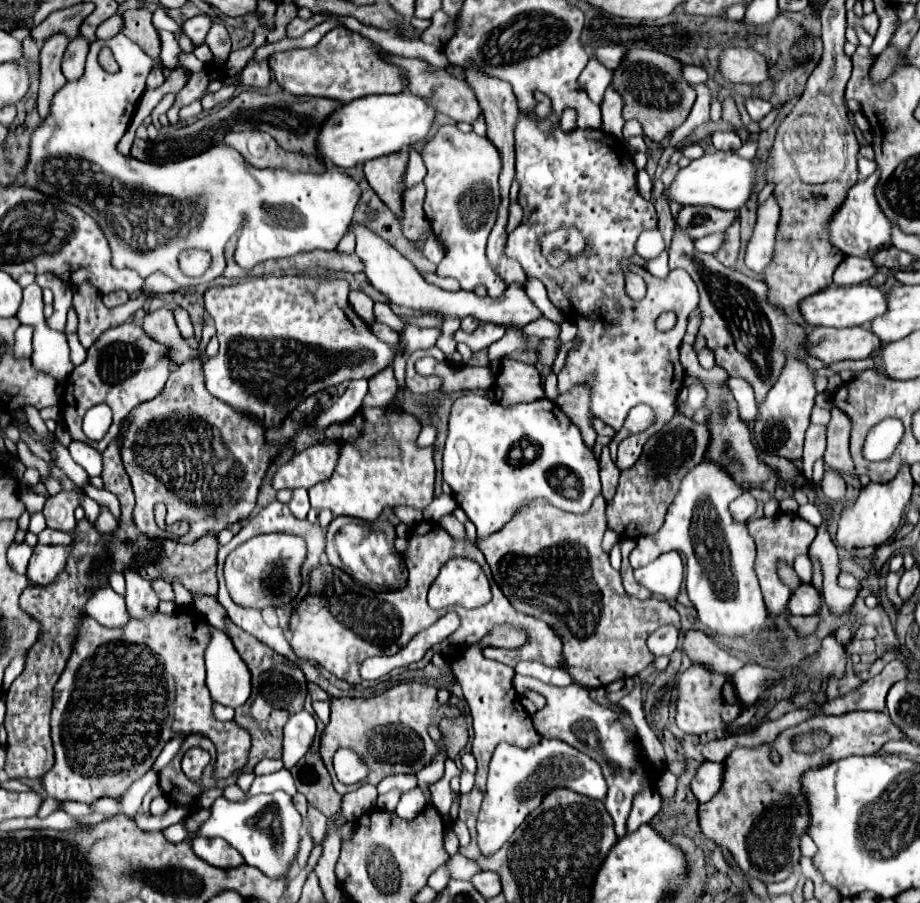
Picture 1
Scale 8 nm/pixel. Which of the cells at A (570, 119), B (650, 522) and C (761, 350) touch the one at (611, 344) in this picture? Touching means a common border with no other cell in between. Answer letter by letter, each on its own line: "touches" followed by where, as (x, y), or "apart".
A: touches (565, 130)
B: touches (643, 447)
C: touches (692, 279)

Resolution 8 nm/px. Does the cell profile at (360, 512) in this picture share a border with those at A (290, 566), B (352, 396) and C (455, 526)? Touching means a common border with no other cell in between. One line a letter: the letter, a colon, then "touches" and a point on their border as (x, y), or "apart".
A: apart
B: touches (344, 420)
C: apart

